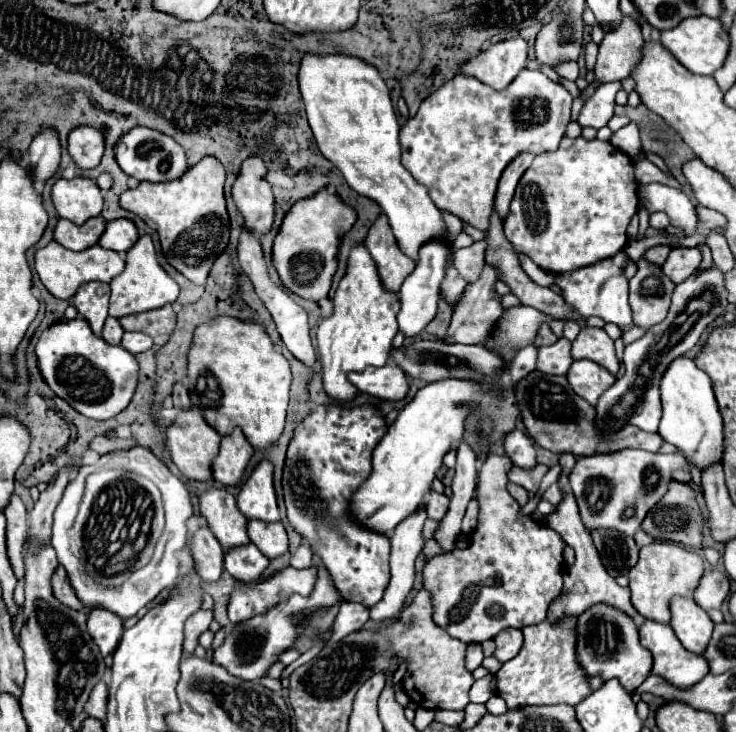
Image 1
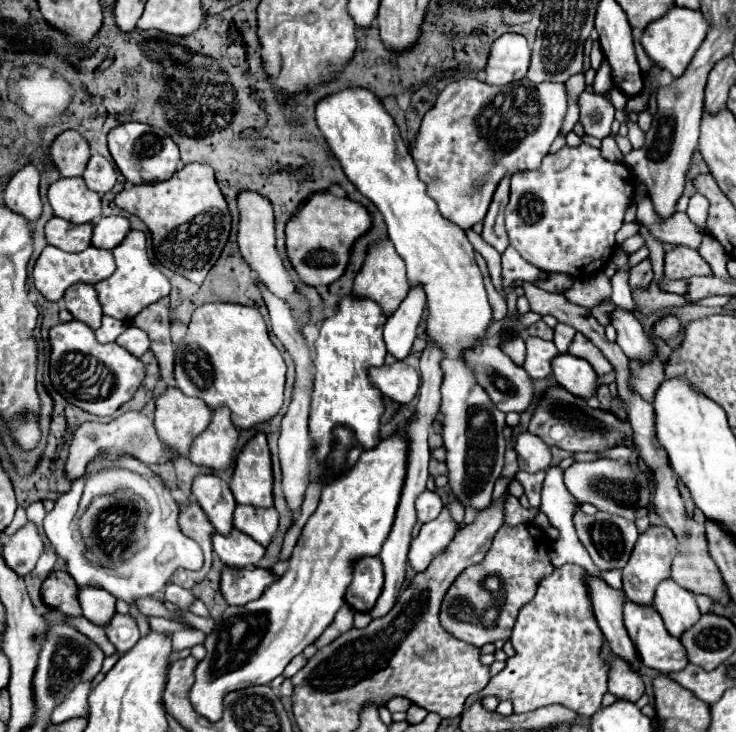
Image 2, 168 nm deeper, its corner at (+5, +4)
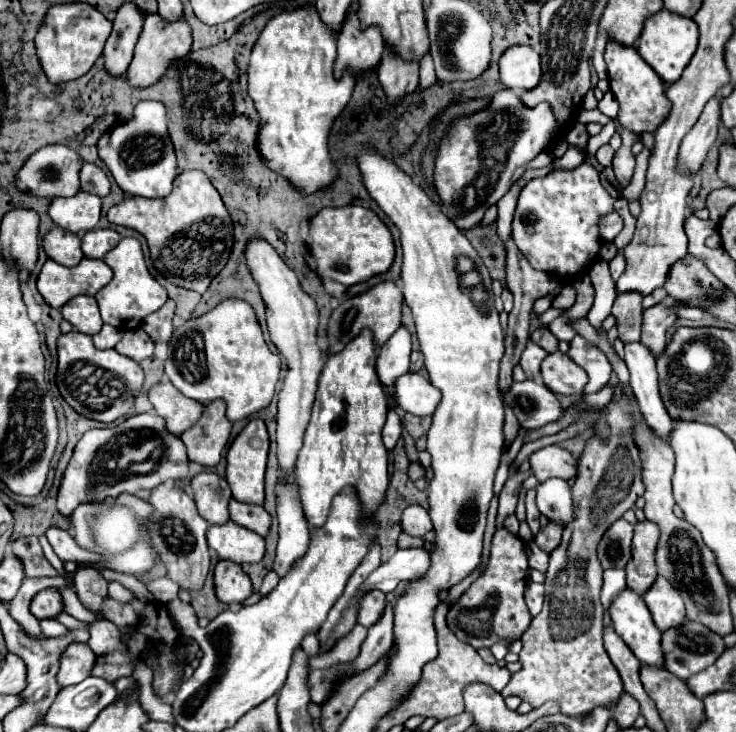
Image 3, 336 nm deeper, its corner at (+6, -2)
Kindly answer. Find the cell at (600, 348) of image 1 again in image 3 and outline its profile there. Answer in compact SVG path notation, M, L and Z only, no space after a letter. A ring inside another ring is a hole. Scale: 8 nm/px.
M579 335L571 341L571 349L567 353L579 367L583 367L589 375L589 383L585 385L585 393L597 393L601 391L609 377L611 377L611 365L603 351L599 351L595 345L583 341Z

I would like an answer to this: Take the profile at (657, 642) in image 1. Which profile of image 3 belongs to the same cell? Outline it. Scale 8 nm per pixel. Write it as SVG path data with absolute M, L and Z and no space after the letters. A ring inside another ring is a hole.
M623 591L609 607L617 635L627 643L643 665L661 667L663 647L661 631L655 627L643 599L631 591Z

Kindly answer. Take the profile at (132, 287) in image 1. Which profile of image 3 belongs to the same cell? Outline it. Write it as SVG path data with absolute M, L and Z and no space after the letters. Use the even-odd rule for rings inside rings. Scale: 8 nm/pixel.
M135 237L121 239L121 243L113 251L109 251L103 261L113 269L113 281L95 295L105 323L117 327L119 331L135 329L149 313L157 311L167 301L167 291L149 273L147 263L143 259L141 243Z

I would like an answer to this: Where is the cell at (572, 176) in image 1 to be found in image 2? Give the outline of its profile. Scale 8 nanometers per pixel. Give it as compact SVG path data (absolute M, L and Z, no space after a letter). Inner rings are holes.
M582 143L580 147L564 147L554 155L546 155L534 171L522 171L512 177L510 203L506 207L506 233L510 245L534 267L546 273L566 273L574 279L586 279L602 271L610 261L616 241L614 235L624 223L624 211L634 195L634 175L624 163L606 161L598 149Z

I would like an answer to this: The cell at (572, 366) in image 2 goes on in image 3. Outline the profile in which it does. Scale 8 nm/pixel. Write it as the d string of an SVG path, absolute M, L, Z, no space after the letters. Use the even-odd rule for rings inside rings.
M555 351L543 359L541 375L543 383L557 395L581 397L587 385L587 373L561 351Z

